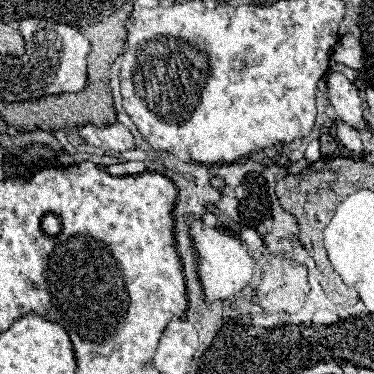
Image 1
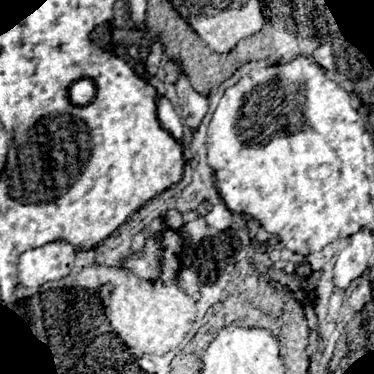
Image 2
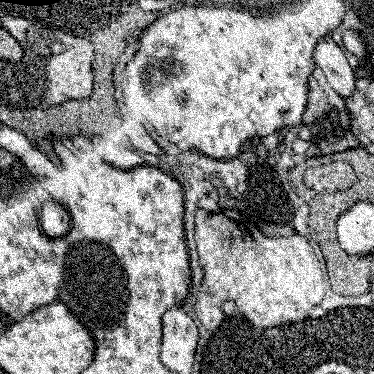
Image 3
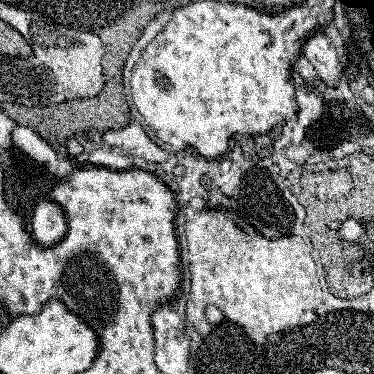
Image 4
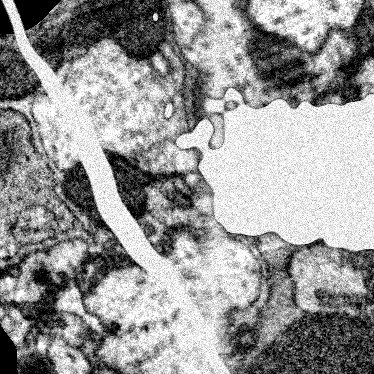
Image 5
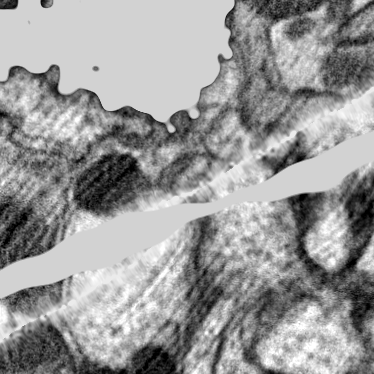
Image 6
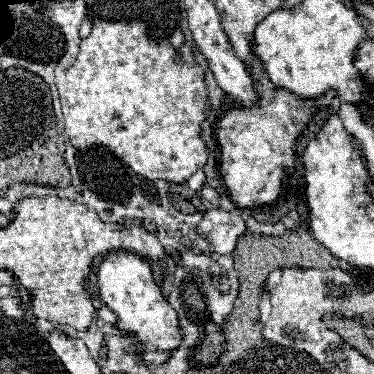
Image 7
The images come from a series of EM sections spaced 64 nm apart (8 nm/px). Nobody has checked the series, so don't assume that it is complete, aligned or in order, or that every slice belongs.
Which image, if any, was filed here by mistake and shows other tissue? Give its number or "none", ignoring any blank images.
none

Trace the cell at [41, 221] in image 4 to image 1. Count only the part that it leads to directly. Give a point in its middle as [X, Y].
[51, 224]

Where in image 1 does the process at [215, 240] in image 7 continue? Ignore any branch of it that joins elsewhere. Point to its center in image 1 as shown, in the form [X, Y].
[115, 138]

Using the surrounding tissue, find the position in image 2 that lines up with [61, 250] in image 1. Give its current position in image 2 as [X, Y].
[66, 115]

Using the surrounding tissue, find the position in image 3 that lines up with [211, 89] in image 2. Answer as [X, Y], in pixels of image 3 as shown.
[113, 120]

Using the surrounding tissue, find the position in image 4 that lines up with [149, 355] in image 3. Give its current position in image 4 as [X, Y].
[144, 359]

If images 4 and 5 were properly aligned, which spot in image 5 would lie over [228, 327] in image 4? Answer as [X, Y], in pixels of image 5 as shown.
[138, 54]

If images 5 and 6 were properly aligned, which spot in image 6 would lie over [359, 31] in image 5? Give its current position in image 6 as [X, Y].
[357, 314]

